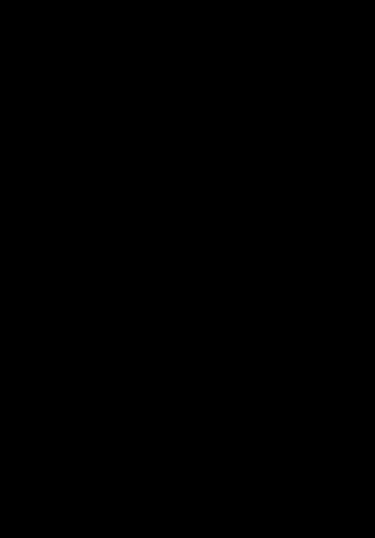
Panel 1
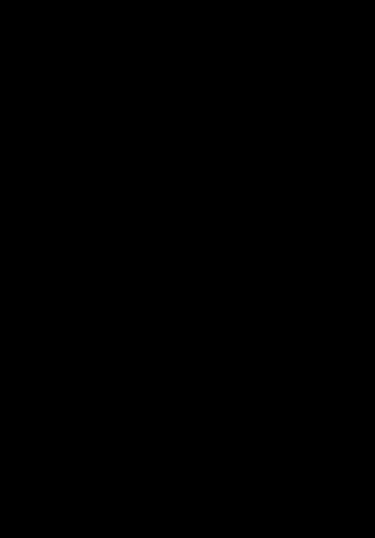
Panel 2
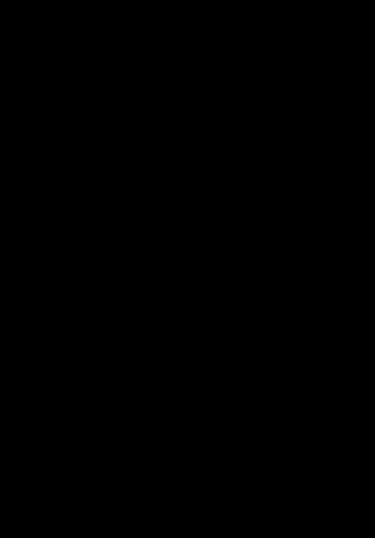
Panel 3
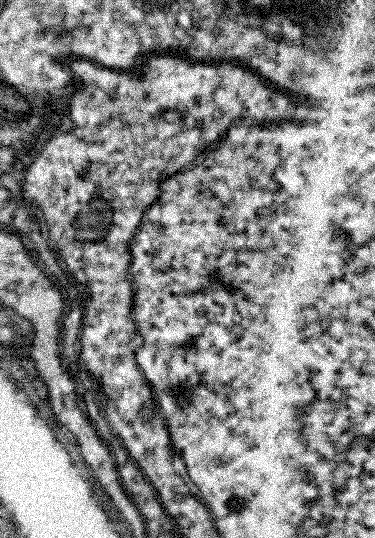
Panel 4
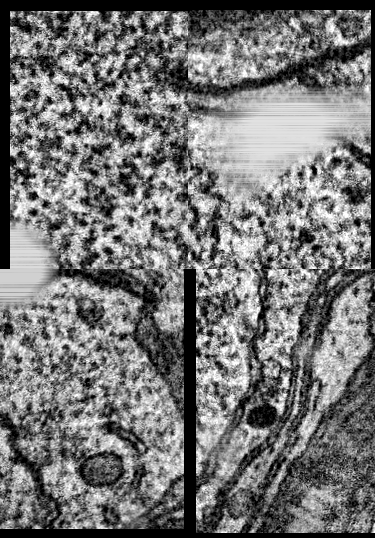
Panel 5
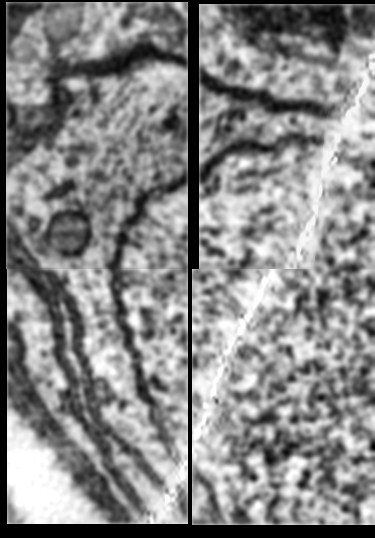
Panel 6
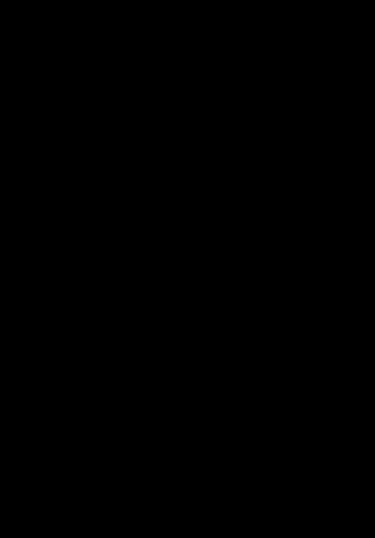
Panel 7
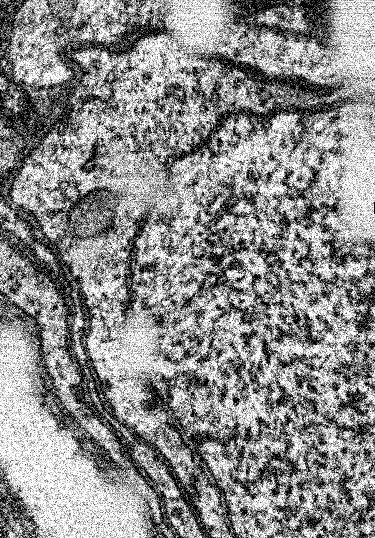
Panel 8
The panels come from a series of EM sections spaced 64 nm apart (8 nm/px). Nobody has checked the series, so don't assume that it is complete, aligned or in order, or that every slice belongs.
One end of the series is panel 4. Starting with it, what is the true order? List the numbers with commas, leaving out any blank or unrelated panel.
4, 8, 6, 5

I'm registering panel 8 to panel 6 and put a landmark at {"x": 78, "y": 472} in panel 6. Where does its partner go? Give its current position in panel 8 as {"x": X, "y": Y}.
{"x": 95, "y": 464}

